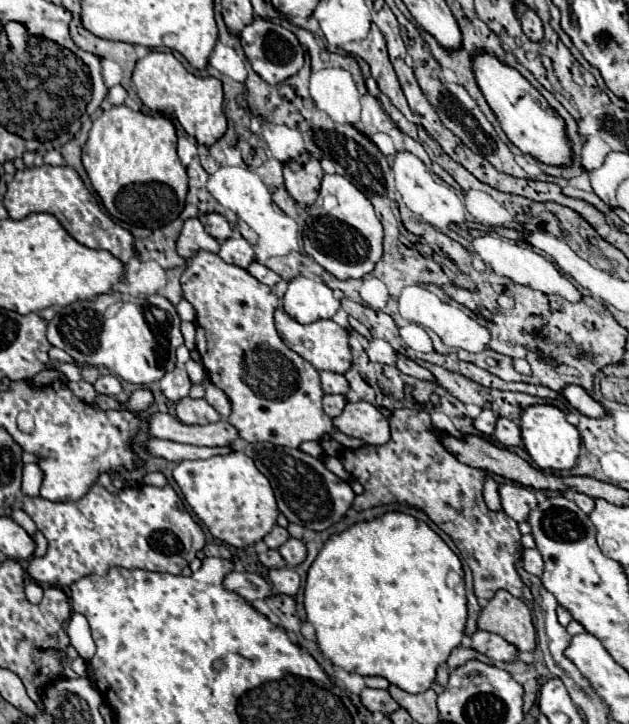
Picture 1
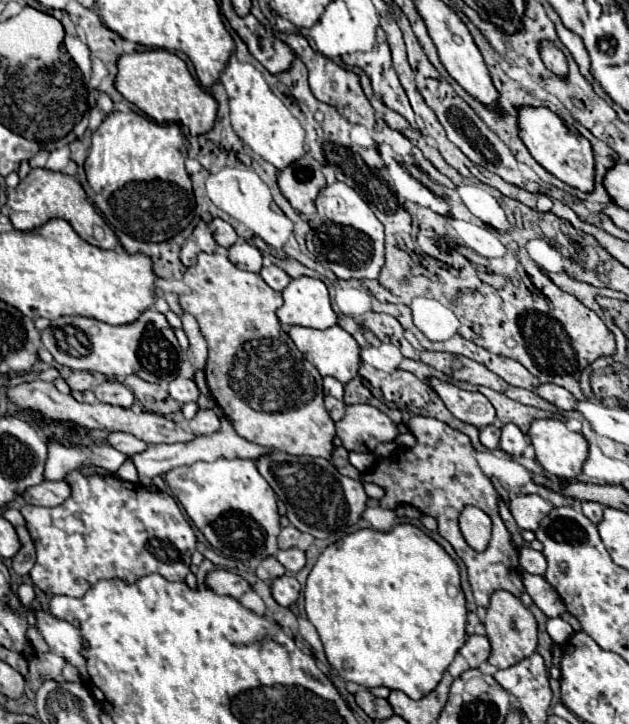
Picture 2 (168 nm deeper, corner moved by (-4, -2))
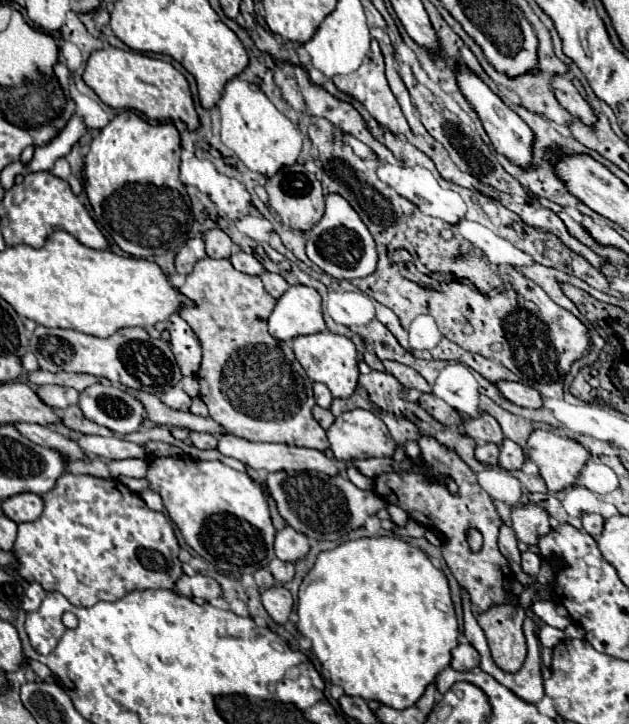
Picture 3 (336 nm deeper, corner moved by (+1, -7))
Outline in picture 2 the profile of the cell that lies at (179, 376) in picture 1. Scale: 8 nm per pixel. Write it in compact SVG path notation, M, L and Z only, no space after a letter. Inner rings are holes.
M176 377L170 385L168 385L168 393L172 399L176 399L178 403L190 403L196 401L200 391L196 387L196 383L192 379L184 379L184 377Z

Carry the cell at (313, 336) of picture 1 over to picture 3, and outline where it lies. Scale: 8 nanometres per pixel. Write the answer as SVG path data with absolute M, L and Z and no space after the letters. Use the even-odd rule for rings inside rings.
M333 332L297 336L297 338L293 338L293 352L295 352L295 358L299 360L299 364L303 366L303 370L307 372L307 376L313 382L325 384L335 398L349 398L353 394L353 390L357 388L359 358L357 358L355 344L347 336L339 336Z

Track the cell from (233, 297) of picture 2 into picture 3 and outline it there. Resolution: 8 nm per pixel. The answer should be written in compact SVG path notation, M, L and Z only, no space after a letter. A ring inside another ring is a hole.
M207 256L195 264L179 292L195 304L181 306L179 316L193 328L203 348L203 362L197 372L197 380L201 386L201 398L209 408L209 416L225 430L249 442L283 442L289 446L325 452L329 448L329 440L311 412L315 406L313 382L297 362L291 346L267 332L267 318L277 300L263 288L261 278L237 272L229 260L215 260Z

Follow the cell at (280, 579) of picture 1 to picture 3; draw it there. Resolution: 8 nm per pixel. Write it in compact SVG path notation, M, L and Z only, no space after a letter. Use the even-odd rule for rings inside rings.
M275 584L261 594L263 606L277 624L285 624L293 610L293 596L283 584Z

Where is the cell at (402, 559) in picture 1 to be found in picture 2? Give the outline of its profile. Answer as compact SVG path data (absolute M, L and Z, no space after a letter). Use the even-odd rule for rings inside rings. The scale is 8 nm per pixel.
M402 523L390 533L360 529L328 545L308 575L304 607L324 643L328 663L344 681L354 681L366 689L398 689L410 699L422 699L440 683L442 673L466 641L466 601L460 589L460 571L436 541L410 523Z

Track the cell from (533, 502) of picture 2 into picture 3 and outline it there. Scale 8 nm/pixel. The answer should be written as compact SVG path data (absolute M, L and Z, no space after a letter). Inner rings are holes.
M533 502L515 506L511 518L513 518L513 530L517 538L525 544L537 544L537 536L549 532L551 528L549 514Z

